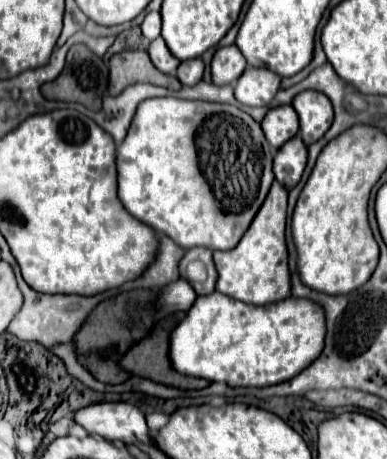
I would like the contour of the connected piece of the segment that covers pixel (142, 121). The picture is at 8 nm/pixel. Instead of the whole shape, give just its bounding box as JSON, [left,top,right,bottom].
[117,97,273,251]

